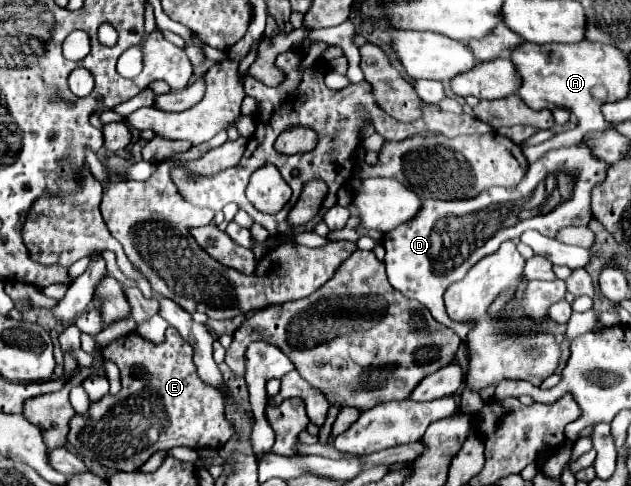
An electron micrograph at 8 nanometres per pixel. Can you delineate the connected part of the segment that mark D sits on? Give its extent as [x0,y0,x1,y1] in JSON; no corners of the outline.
[383,147,609,339]

